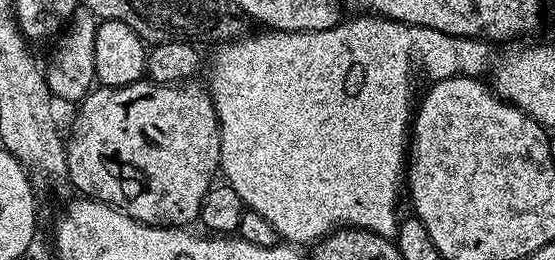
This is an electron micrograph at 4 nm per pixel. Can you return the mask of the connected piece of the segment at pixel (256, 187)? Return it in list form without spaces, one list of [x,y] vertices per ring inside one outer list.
[[[360,16],[364,18],[352,18],[341,21],[339,24],[329,28],[329,30],[269,30],[265,29],[264,34],[252,34],[241,36],[233,41],[225,42],[215,47],[216,55],[212,58],[212,71],[208,74],[208,86],[210,97],[214,108],[216,109],[216,119],[220,121],[220,164],[219,169],[222,174],[225,174],[227,185],[234,188],[234,192],[238,192],[238,196],[244,201],[247,209],[258,212],[262,216],[266,216],[266,220],[270,220],[270,224],[274,224],[274,228],[280,233],[281,239],[288,244],[304,244],[300,242],[308,242],[307,244],[315,244],[320,239],[333,233],[337,230],[351,228],[353,230],[369,230],[383,238],[395,239],[398,229],[398,217],[396,218],[396,196],[402,188],[402,171],[406,166],[406,143],[410,138],[410,109],[413,107],[414,98],[412,102],[412,65],[421,66],[426,73],[429,74],[429,79],[439,80],[441,78],[454,78],[463,76],[465,78],[474,78],[483,75],[483,70],[488,66],[488,49],[489,43],[484,40],[477,40],[475,38],[459,38],[458,36],[450,36],[443,34],[437,30],[431,30],[425,26],[407,26],[404,22],[395,22],[392,18],[381,18],[379,16]]]

